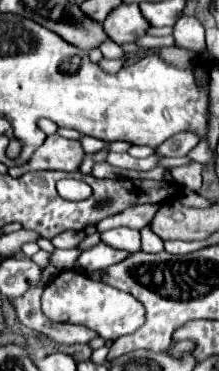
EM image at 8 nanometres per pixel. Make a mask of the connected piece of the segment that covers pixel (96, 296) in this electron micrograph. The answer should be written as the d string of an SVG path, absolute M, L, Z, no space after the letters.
M63 270L45 286L41 296L41 310L53 322L87 326L105 340L117 340L125 334L133 334L145 322L145 308L137 298L111 288L109 284L95 282L77 270Z

